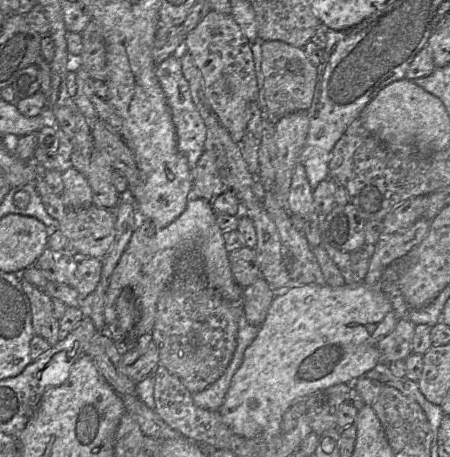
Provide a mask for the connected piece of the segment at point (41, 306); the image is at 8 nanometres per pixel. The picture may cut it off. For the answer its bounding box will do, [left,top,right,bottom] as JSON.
[21,278,63,346]

